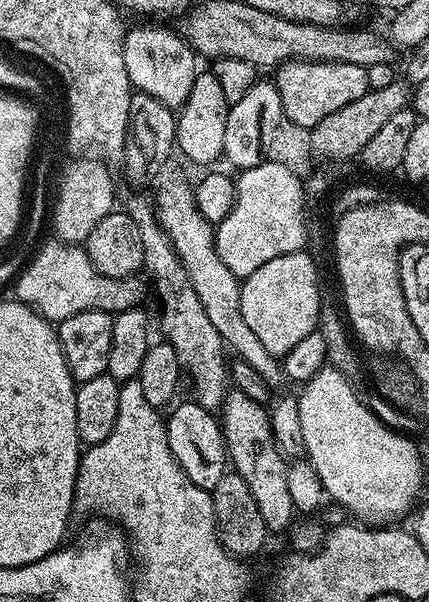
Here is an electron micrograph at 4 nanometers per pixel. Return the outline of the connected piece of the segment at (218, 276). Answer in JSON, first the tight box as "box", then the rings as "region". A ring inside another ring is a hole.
{"box":[154,185,282,387],"region":[[[168,185],[154,197],[154,208],[156,220],[172,241],[174,251],[182,267],[186,267],[186,275],[202,307],[206,307],[210,323],[214,323],[214,331],[218,331],[225,346],[231,352],[233,349],[239,360],[250,363],[250,367],[254,367],[254,371],[269,387],[276,387],[282,381],[281,362],[270,351],[266,351],[266,347],[262,347],[262,342],[255,337],[254,331],[246,327],[246,319],[242,319],[241,278],[236,277],[234,271],[230,271],[230,267],[222,263],[222,259],[218,259],[214,227],[198,211],[193,190],[189,186],[187,189],[184,185]]]}

